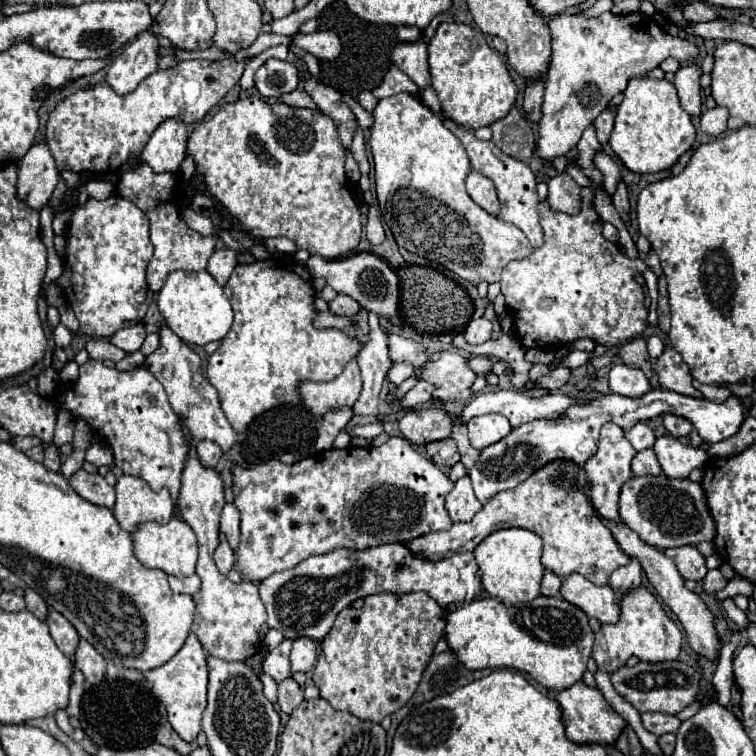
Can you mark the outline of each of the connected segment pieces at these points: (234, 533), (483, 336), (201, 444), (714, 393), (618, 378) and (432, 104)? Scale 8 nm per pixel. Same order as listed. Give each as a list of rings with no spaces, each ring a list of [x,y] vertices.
[[[225,504],[221,512],[221,532],[227,536],[227,542],[233,550],[237,550],[239,544],[239,510],[235,504]]]
[[[477,318],[477,320],[471,320],[465,328],[465,338],[469,344],[483,344],[491,338],[491,332],[493,332],[493,324],[487,320],[487,318]]]
[[[199,440],[197,442],[197,454],[199,454],[199,460],[207,468],[215,468],[223,452],[221,452],[221,448],[219,448],[217,442],[213,442],[213,440]]]
[[[693,378],[693,386],[705,396],[705,398],[709,398],[709,400],[725,400],[731,392],[729,390],[725,390],[725,388],[715,388],[715,386],[711,386],[711,384],[701,384],[697,378]]]
[[[617,364],[609,372],[609,386],[615,394],[639,398],[651,390],[651,384],[641,368],[633,368],[627,364]]]
[[[427,86],[427,88],[423,90],[421,100],[423,100],[423,104],[425,104],[425,106],[429,106],[437,116],[441,116],[441,118],[443,118],[443,112],[441,112],[441,106],[439,106],[439,100],[437,100],[437,94],[435,94],[435,90],[433,90],[431,86]]]

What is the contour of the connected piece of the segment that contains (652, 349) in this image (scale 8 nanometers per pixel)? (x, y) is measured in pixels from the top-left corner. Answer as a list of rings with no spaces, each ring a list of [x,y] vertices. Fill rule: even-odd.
[[[657,334],[649,336],[649,338],[647,338],[647,350],[649,350],[649,356],[651,356],[651,358],[659,358],[661,352],[665,350],[665,348],[663,348],[663,340],[661,340]]]

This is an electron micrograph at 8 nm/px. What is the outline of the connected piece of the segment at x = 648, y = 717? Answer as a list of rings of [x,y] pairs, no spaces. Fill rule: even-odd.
[[[645,712],[641,714],[643,718],[643,726],[645,730],[649,730],[651,734],[655,736],[661,736],[661,734],[667,734],[667,732],[677,732],[679,728],[679,720],[677,716],[671,716],[671,714],[659,714],[659,712]]]

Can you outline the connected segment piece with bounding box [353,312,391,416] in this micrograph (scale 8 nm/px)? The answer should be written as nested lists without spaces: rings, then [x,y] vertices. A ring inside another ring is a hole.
[[[373,312],[369,314],[369,328],[371,328],[371,340],[357,356],[361,376],[363,376],[363,392],[353,406],[353,414],[357,416],[377,414],[379,392],[381,392],[385,374],[391,368],[391,360],[387,352],[387,338],[379,330],[379,316]]]

